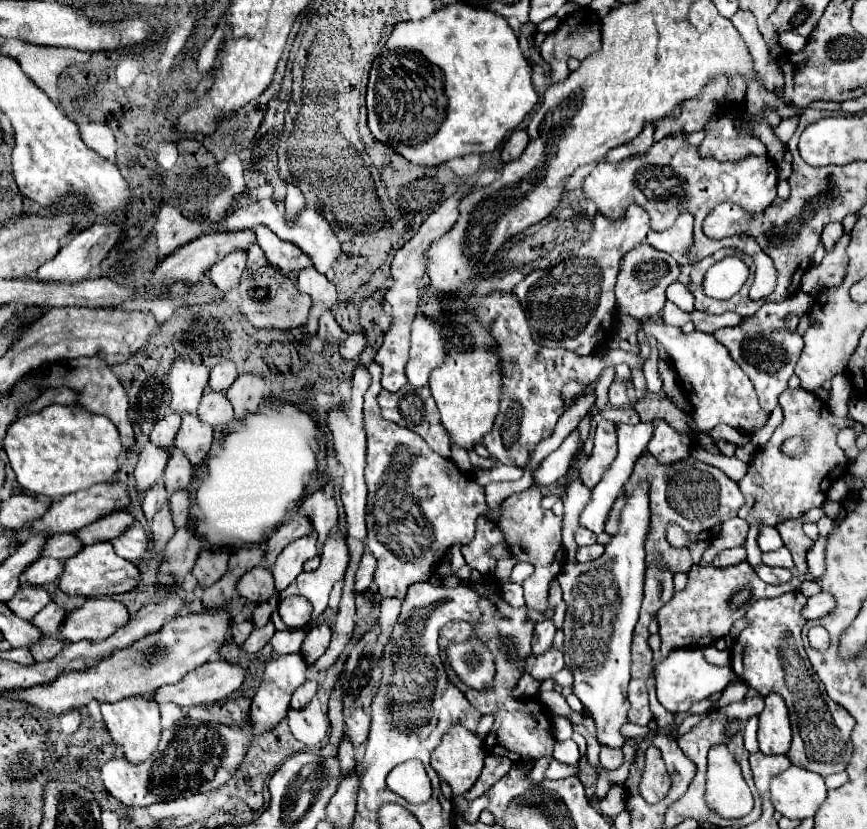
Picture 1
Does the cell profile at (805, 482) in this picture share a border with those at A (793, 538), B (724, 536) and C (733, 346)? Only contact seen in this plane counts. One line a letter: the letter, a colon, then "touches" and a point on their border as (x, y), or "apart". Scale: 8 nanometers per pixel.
A: touches (789, 517)
B: touches (743, 519)
C: touches (780, 394)

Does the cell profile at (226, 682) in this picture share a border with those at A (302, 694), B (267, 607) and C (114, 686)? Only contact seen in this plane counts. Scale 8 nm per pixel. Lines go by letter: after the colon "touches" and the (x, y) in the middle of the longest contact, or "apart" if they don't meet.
A: apart
B: apart
C: touches (181, 677)

